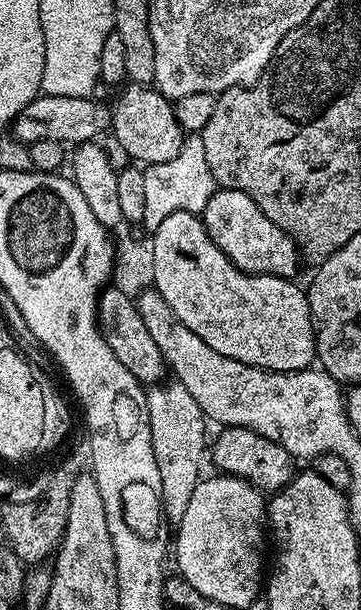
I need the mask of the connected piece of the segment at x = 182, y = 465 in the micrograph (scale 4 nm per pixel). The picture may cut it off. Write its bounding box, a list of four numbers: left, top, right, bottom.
[147,381,208,521]

